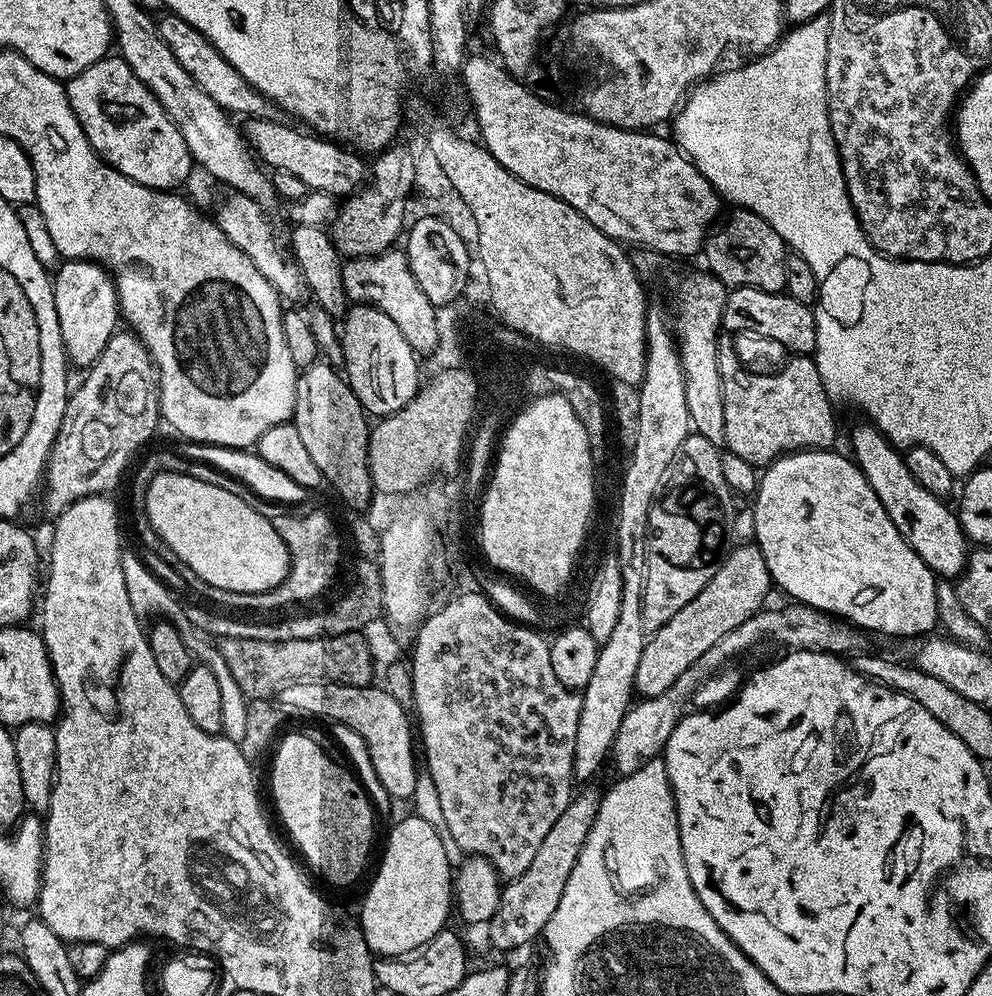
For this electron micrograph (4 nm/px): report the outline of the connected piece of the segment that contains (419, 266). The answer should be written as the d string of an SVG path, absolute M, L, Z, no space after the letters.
M424 216L409 225L405 242L404 253L411 273L430 302L436 307L455 303L463 295L468 282L468 266L472 255L459 232L440 218Z

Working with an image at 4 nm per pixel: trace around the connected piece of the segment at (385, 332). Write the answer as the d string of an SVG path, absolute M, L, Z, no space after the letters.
M352 304L342 317L338 342L344 351L342 368L347 382L365 413L376 418L389 416L402 410L402 406L406 406L420 391L422 379L416 365L418 353L406 338L402 338L402 330L398 330L398 326L377 308L369 304Z

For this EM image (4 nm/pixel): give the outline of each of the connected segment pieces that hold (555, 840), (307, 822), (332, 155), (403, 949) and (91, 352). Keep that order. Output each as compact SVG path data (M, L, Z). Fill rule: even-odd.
M584 786L573 795L572 800L562 810L558 822L546 834L542 847L530 861L530 870L521 876L507 881L501 887L498 908L486 923L488 940L500 952L512 952L532 939L539 937L550 922L554 910L558 910L558 902L562 902L562 890L566 890L566 882L570 882L570 874L590 838L590 830L598 818L601 789L596 786Z
M299 734L286 736L275 745L276 757L272 760L272 796L276 799L280 820L292 835L293 842L300 847L301 854L330 883L352 884L363 874L368 851L372 848L372 804L363 786L347 772L346 767L335 764L308 738Z
M280 120L243 121L244 139L261 165L286 174L294 174L295 177L302 178L302 182L309 190L325 192L326 195L335 198L350 197L365 183L366 160L364 164L362 157L355 156L360 154L319 134L301 130L299 127L291 128L284 123Z
M408 814L388 832L388 845L384 848L384 857L380 860L380 869L364 896L364 905L360 908L358 923L364 932L366 946L377 957L407 956L421 948L434 934L441 932L449 923L448 911L454 908L454 868L448 863L446 850L442 850L442 838L430 822L422 822L415 814Z
M65 259L55 269L52 293L54 310L58 310L58 330L62 334L68 363L87 370L102 354L102 350L106 350L106 342L110 342L122 320L116 282L107 268L93 261Z

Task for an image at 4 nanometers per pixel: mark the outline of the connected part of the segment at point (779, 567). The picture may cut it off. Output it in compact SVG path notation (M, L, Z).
M805 450L789 452L788 455L780 456L767 465L763 469L764 477L760 480L760 489L756 492L756 502L751 505L755 519L754 530L756 531L754 543L762 550L762 556L766 558L773 585L777 589L781 588L786 595L793 596L796 599L793 601L797 605L815 608L818 612L843 618L849 625L860 630L867 630L869 633L881 632L884 636L923 637L925 634L931 633L938 624L936 618L937 577L928 569L926 562L922 562L922 558L918 558L918 554L908 545L906 538L902 538L902 534L898 534L898 526L894 526L894 522L890 522L890 514L886 514L878 494L874 494L863 470L856 465L855 460L847 455L844 456L839 456L836 450Z

